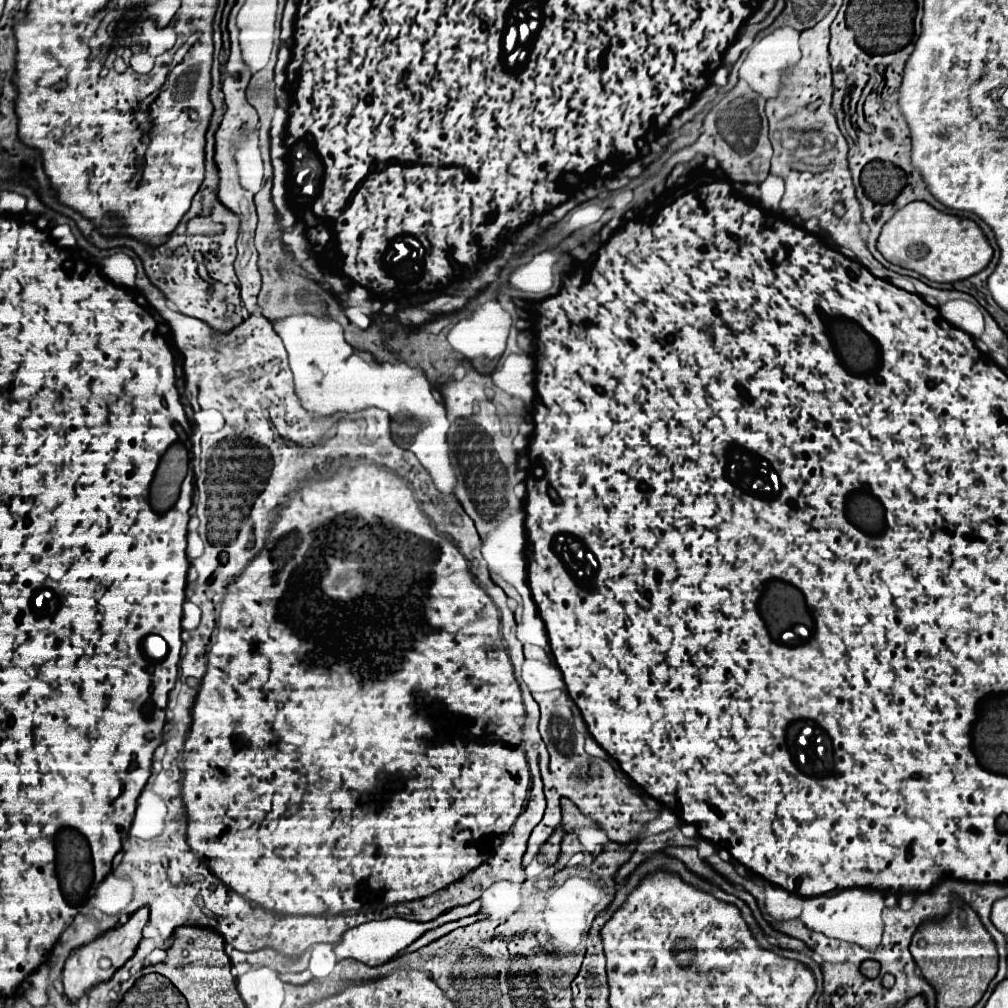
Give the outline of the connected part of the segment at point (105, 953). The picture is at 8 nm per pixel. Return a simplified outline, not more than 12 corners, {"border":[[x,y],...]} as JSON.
{"border":[[148,906],[74,948],[62,970],[78,1000],[134,954]]}

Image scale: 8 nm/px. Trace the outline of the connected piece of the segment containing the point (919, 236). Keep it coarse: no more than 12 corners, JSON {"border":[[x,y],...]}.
{"border":[[926,202],[898,210],[882,256],[934,282],[984,270],[976,222]]}

